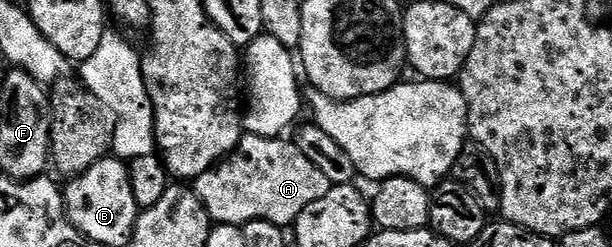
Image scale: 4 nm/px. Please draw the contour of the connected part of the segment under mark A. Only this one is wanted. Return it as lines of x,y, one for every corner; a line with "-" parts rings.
242,134
241,143
233,154
216,163
211,169
207,169
207,173
192,180
193,192
197,194
199,201
203,201
210,220
214,224
230,223
232,227
241,227
251,221
266,219
268,223
274,223
276,227
285,229
296,223
299,213
303,213
307,205
319,201
319,197
327,197
331,186
327,181
327,176
317,166
311,165
307,157
303,157
296,142
289,140
288,143
286,139
285,137
269,139
263,136

